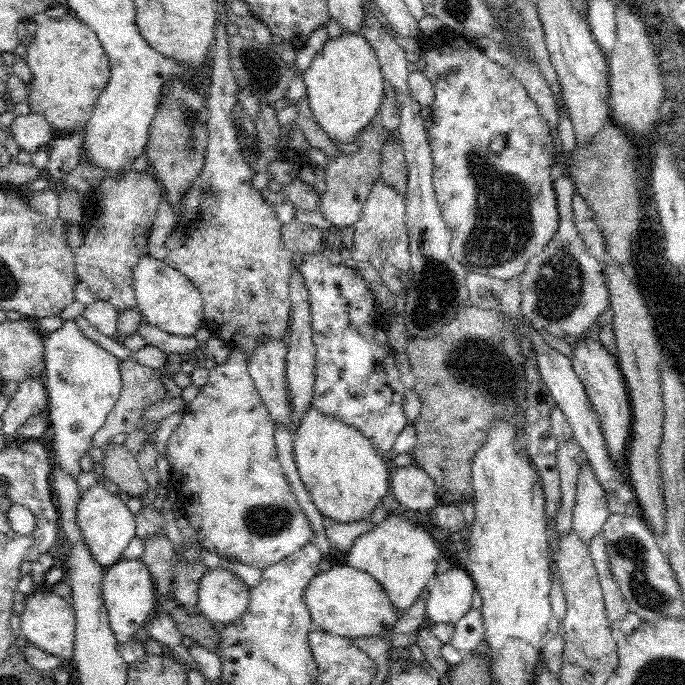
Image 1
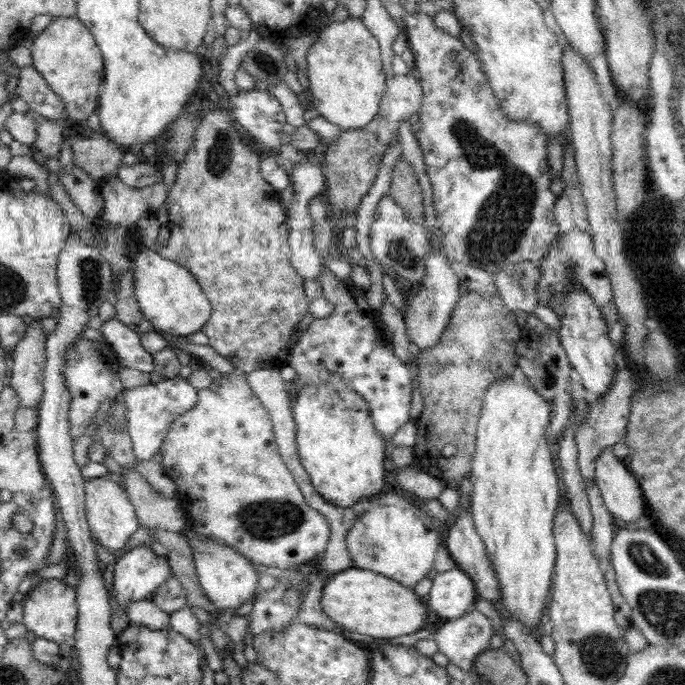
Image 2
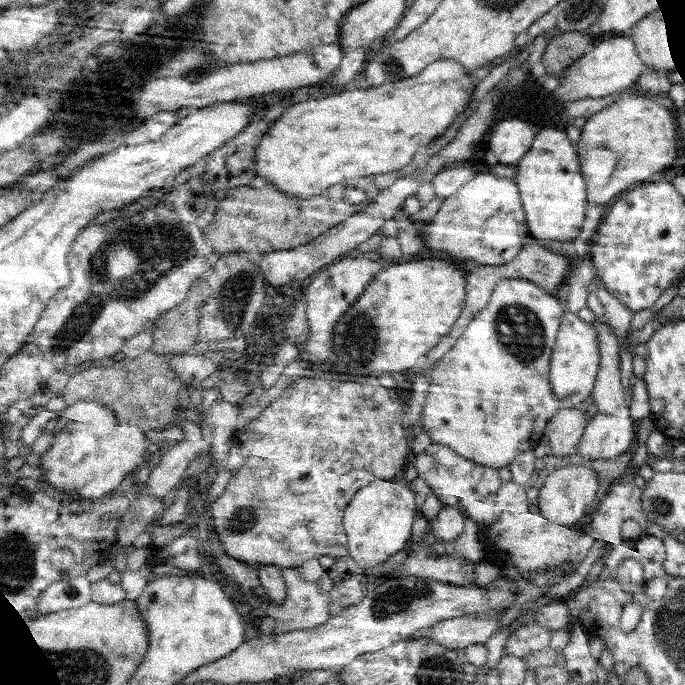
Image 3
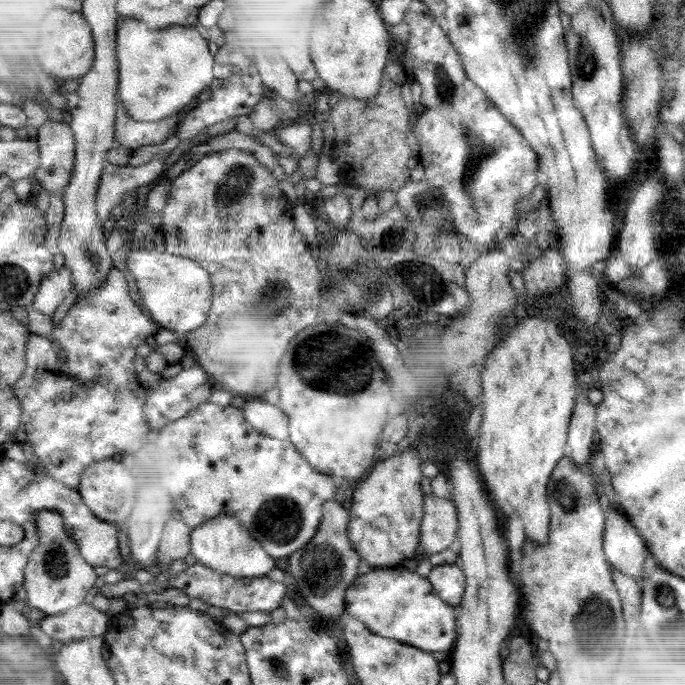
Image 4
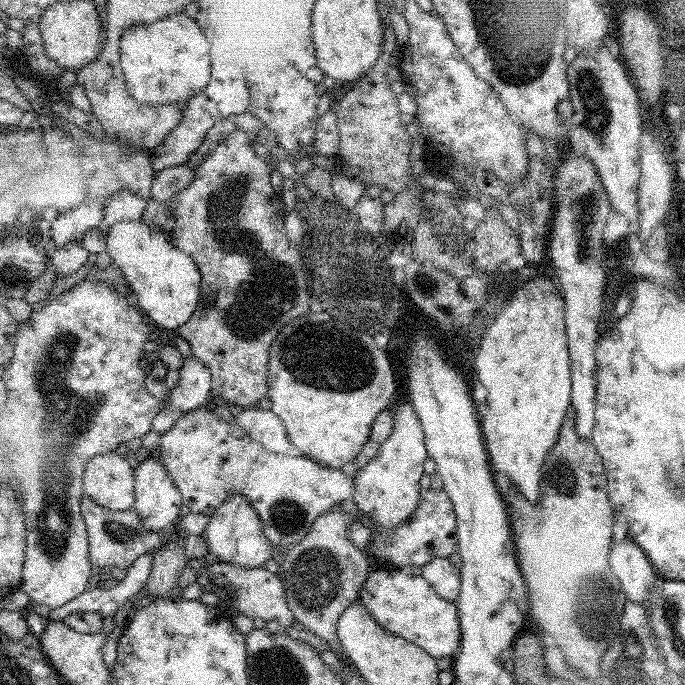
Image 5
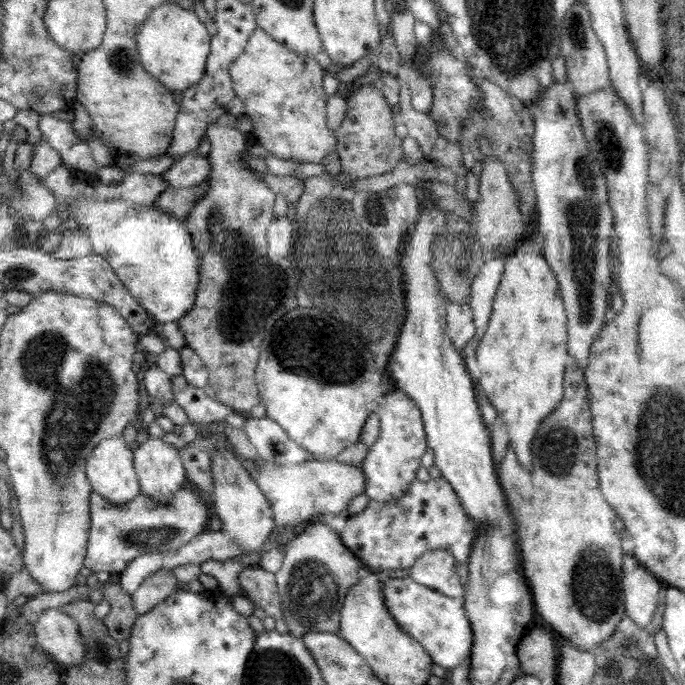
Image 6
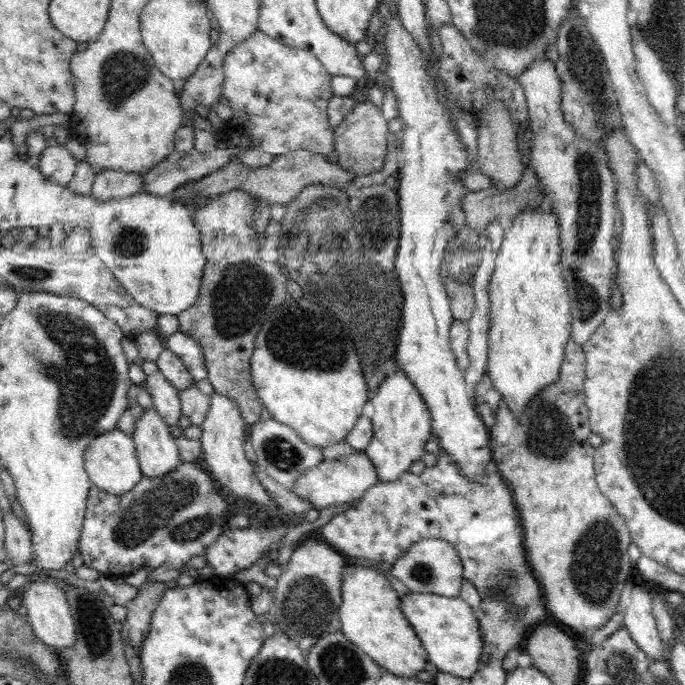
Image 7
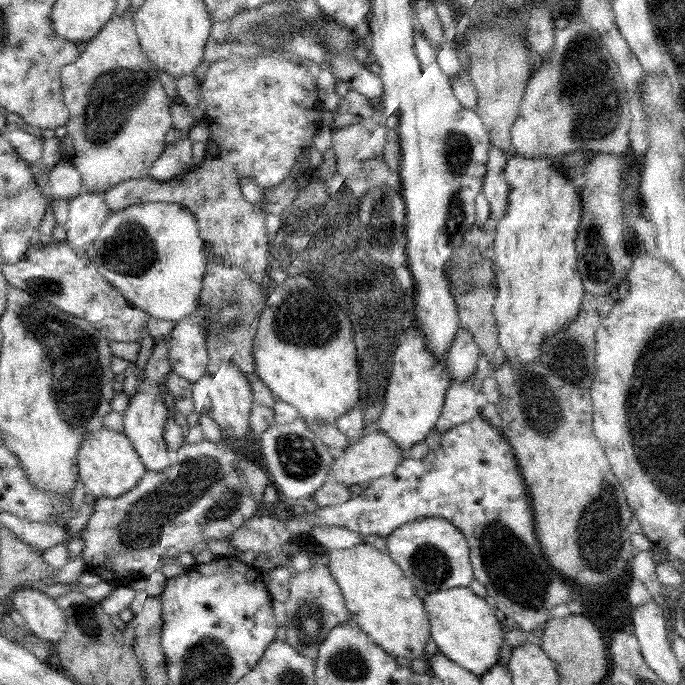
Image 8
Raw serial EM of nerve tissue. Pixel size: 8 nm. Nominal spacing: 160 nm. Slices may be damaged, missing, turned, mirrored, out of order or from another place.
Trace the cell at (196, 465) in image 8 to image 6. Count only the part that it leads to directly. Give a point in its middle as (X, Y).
(120, 534)

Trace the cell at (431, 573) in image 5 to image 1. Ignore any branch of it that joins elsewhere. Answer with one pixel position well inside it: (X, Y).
(451, 600)

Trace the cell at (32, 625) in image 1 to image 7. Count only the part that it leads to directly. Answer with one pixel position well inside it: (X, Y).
(64, 380)

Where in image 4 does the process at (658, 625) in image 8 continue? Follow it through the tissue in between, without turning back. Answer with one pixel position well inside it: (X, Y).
(625, 550)

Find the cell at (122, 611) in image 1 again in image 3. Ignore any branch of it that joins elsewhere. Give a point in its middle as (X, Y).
(610, 432)

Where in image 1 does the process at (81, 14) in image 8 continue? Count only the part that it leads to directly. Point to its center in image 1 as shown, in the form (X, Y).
(71, 69)

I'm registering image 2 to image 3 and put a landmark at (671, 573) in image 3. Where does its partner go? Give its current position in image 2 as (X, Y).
(9, 541)

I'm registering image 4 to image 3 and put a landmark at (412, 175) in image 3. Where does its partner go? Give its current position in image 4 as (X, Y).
(460, 484)

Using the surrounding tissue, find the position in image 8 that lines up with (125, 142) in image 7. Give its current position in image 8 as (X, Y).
(120, 152)

